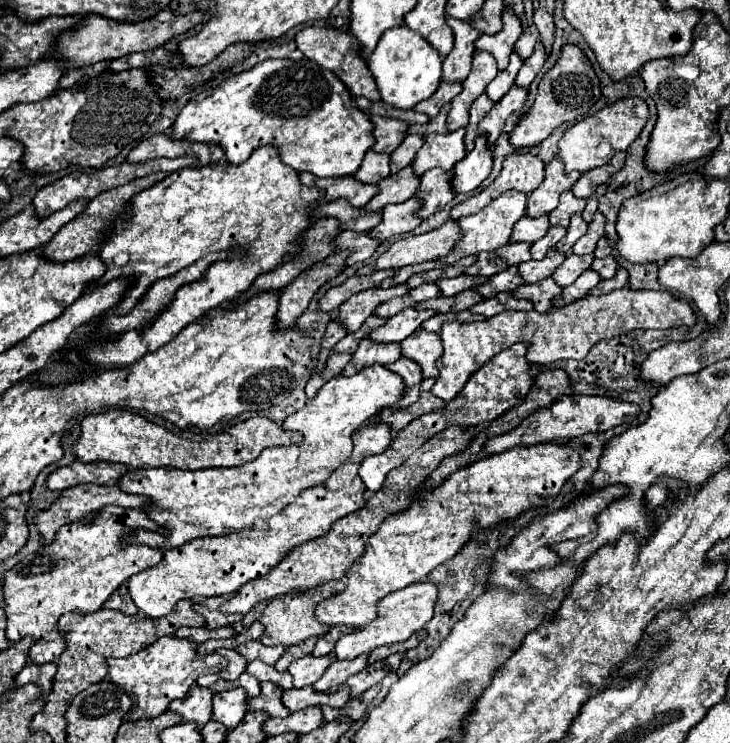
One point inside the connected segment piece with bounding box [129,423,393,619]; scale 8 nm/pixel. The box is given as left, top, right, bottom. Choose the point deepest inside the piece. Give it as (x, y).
(211, 566)

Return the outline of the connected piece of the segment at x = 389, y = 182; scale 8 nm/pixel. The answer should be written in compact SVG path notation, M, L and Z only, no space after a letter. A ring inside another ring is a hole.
M407 165L405 169L389 175L377 185L379 185L379 195L375 195L365 205L365 211L381 211L389 203L403 203L411 199L419 189L419 177L413 173L411 165Z

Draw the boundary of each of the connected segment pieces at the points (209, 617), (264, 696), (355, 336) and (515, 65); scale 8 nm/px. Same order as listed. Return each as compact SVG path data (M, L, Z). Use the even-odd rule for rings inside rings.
M194 602L192 607L195 611L202 614L206 620L206 627L209 629L231 626L243 618L243 615L240 614L224 614L216 610L209 610L201 604L200 602Z
M261 683L261 695L249 699L249 709L267 709L271 717L287 717L291 711L283 705L281 695L285 689L273 683Z
M359 329L359 331L355 331L355 333L347 333L335 347L333 347L333 351L337 351L337 353L355 353L357 351L357 345L359 345L359 341L365 337L365 329Z
M513 51L507 69L499 71L497 77L487 85L487 95L489 95L491 101L499 101L511 89L511 85L515 83L515 75L517 75L517 71L519 71L521 65L523 65L521 57L517 55L517 51Z

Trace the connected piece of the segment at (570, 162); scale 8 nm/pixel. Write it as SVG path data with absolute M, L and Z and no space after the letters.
M623 97L615 103L599 109L591 117L585 117L579 123L571 125L563 133L563 137L559 141L559 153L557 153L557 157L561 157L565 163L565 173L571 173L571 171L587 173L589 169L609 163L613 153L625 151L639 137L647 119L649 119L649 109L643 99Z

